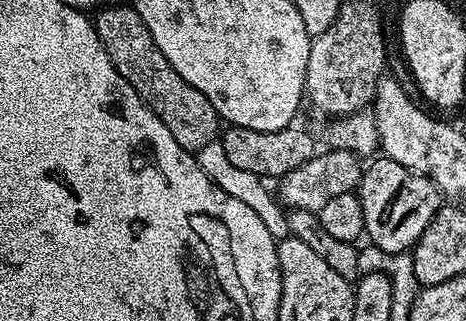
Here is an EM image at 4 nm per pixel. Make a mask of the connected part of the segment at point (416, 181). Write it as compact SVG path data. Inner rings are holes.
M385 156L365 169L358 193L364 217L364 233L371 245L390 254L411 251L422 232L432 223L432 217L442 205L442 194L426 175L416 174Z

